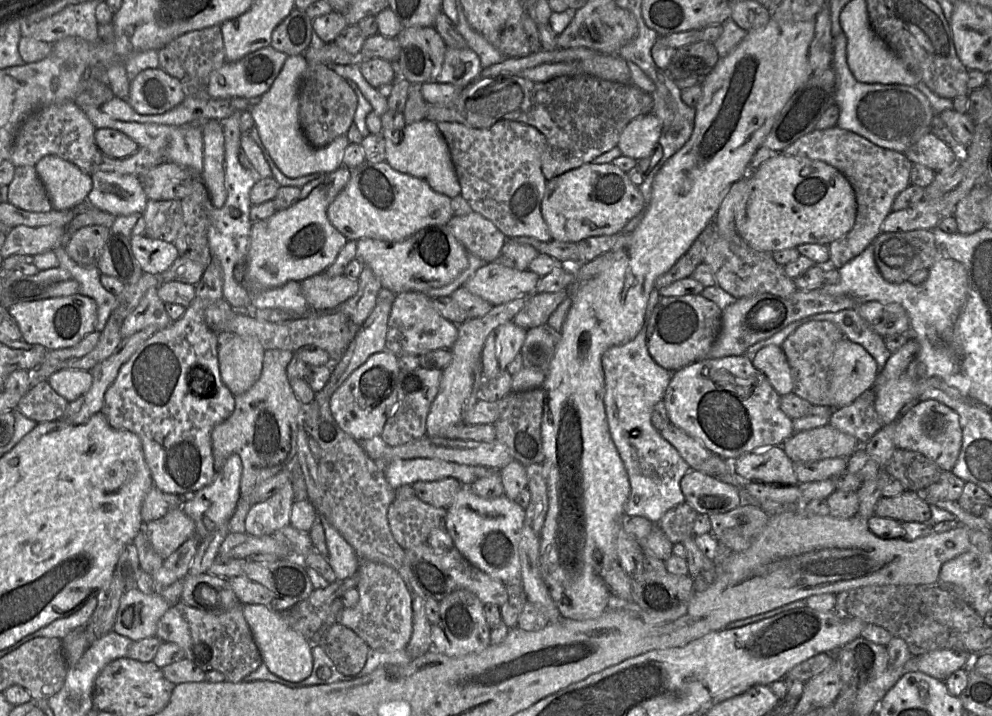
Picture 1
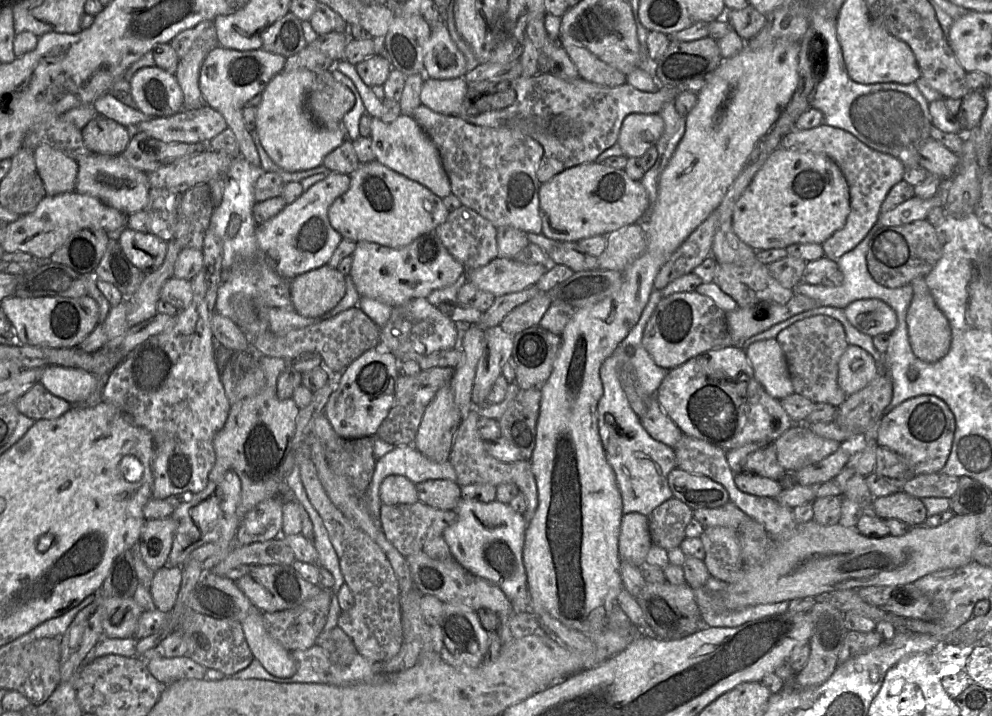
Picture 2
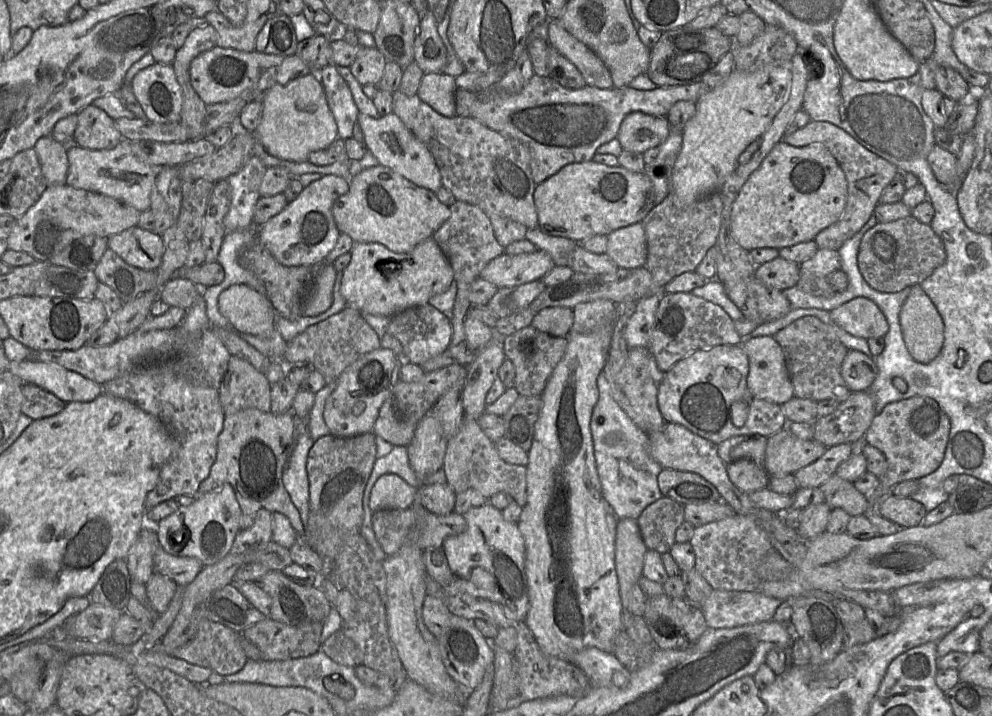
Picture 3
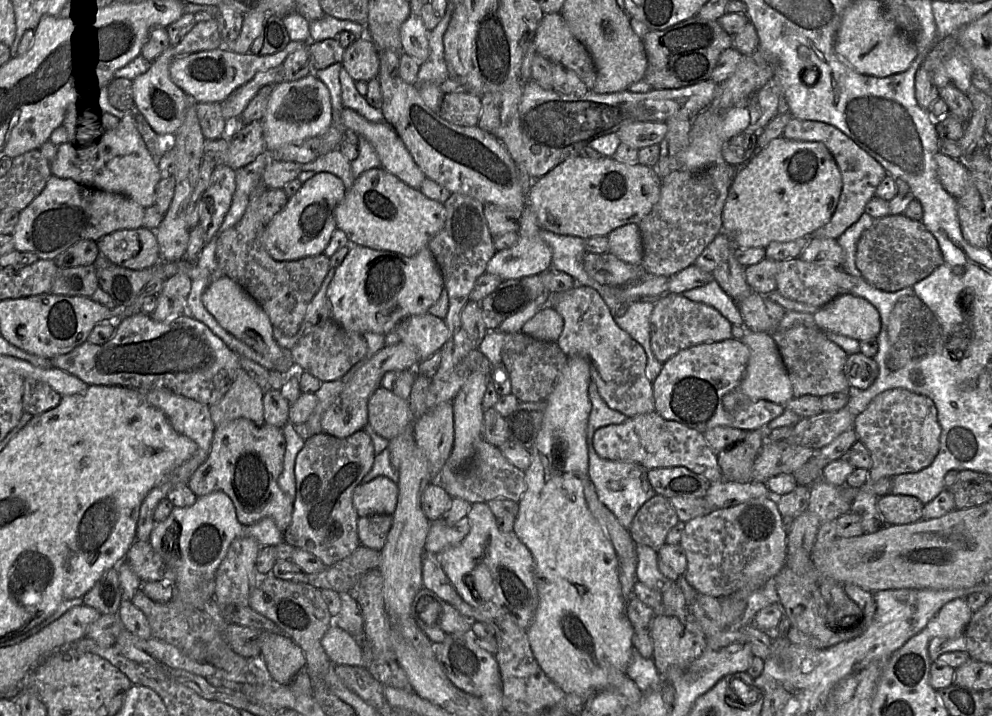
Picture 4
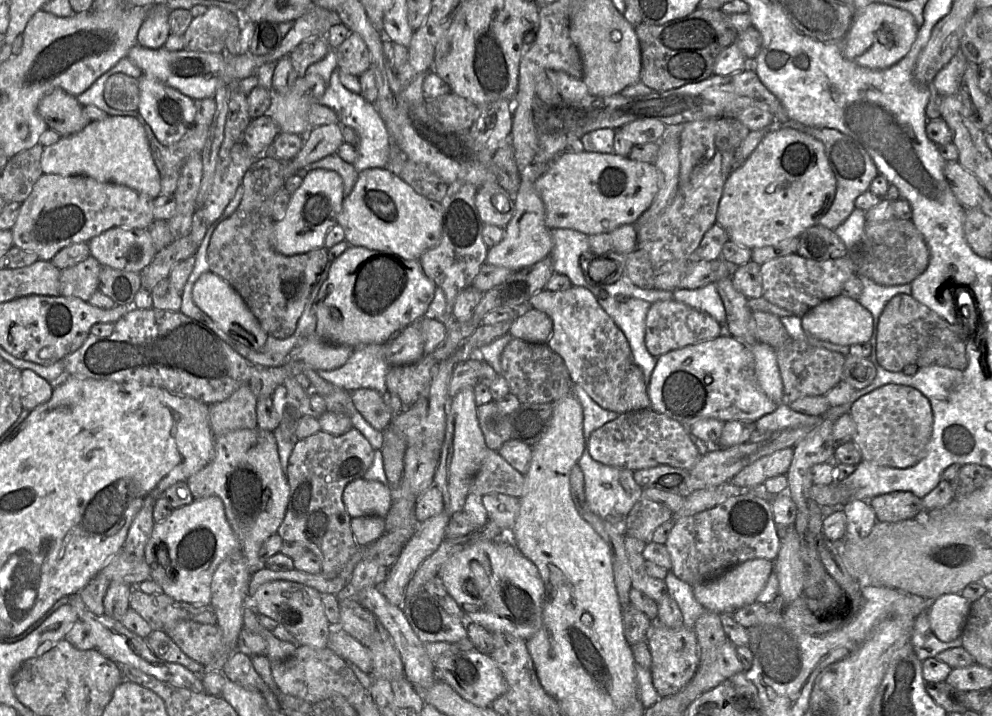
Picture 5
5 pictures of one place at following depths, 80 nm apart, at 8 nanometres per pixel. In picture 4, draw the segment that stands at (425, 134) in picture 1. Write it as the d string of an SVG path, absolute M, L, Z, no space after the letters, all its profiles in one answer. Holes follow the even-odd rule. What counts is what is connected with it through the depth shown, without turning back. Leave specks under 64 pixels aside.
M348 108L342 110L338 122L344 128L364 137L372 145L381 161L381 167L411 188L419 190L426 176L391 126L385 121L370 122Z

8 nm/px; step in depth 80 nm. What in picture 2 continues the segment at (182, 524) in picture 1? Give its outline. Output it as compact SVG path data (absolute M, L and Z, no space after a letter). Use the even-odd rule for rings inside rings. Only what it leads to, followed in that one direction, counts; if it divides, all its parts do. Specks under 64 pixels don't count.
M172 516L145 522L138 543L145 564L154 572L166 564L177 527L178 523Z

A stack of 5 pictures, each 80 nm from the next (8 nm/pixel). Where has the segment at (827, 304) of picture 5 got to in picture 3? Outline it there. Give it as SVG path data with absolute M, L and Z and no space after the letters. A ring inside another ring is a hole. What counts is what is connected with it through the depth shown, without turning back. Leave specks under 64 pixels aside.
M854 298L829 313L836 325L854 337L864 339L884 337L889 330L885 315L868 298Z

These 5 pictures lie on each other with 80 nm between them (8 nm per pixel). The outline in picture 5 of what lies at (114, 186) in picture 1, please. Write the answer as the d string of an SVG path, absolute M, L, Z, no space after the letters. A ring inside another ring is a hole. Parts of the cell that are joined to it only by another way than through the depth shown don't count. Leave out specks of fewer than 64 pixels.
M109 115L102 120L90 121L81 131L61 137L57 143L44 147L40 164L43 174L85 175L99 182L127 186L151 199L160 194L160 173L152 158L145 130L135 117Z

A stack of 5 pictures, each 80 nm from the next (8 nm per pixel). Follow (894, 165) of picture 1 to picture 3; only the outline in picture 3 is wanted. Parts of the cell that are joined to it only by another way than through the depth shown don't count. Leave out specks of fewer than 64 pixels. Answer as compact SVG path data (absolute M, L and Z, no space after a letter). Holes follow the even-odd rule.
M811 120L803 128L786 134L782 141L794 147L821 144L836 159L844 172L847 181L845 209L838 221L819 232L813 240L820 249L838 251L848 239L861 230L873 215L885 187L900 176L899 170L887 160L867 150L844 130L829 122Z

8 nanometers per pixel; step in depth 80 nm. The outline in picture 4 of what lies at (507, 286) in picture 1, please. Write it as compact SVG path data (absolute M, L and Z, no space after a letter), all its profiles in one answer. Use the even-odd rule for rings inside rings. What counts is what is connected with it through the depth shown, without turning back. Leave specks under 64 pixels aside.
M526 205L521 211L518 240L510 248L496 251L486 271L503 281L538 275L551 269L551 248L540 237L541 228L534 210Z

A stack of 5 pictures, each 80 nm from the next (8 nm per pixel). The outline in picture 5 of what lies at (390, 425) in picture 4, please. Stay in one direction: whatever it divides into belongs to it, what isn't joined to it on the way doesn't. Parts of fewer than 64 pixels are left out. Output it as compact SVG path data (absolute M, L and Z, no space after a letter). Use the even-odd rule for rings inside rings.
M361 388L351 391L350 396L355 408L373 428L383 432L390 426L395 414L383 401L381 393Z

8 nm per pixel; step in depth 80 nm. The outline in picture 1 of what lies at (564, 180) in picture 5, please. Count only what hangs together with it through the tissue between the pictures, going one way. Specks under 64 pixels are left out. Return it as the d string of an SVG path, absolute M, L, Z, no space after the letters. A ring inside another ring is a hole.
M584 164L547 182L541 201L541 214L552 241L578 243L589 237L610 236L622 232L624 226L645 209L644 198L627 174L613 164Z

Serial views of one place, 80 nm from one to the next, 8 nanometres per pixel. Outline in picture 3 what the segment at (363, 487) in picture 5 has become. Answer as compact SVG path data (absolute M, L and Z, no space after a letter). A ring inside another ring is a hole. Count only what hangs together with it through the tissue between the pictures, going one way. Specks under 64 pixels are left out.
M384 474L378 478L369 495L369 506L376 512L382 509L411 507L417 488L396 474Z

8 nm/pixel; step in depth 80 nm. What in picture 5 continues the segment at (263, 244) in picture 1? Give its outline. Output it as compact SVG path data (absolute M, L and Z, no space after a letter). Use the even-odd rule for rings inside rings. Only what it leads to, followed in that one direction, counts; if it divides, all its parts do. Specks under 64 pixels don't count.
M309 170L299 188L291 194L284 216L274 223L274 249L282 255L292 256L324 247L327 232L337 224L344 198L343 181L336 172Z

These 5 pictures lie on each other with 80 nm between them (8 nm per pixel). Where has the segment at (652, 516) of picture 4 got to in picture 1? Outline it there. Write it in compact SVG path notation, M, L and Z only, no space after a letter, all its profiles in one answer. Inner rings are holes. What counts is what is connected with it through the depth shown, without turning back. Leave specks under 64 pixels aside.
M681 503L669 509L656 525L673 543L682 543L693 535L693 524L698 513L687 503Z

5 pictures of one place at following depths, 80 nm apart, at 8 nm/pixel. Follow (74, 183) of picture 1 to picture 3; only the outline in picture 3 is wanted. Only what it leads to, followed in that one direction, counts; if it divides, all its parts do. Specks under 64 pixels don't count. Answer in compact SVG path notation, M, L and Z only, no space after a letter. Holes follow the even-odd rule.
M46 136L36 142L34 149L47 184L66 184L69 169L67 148L52 136Z

